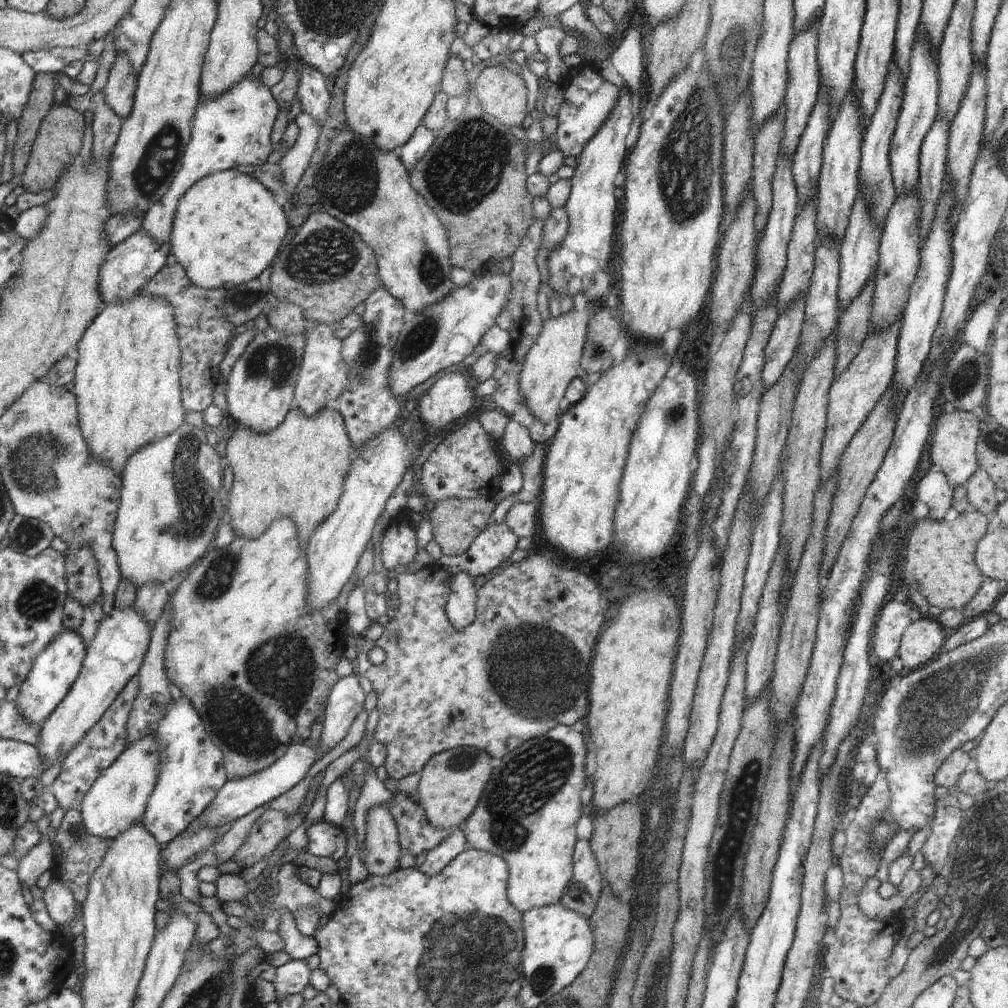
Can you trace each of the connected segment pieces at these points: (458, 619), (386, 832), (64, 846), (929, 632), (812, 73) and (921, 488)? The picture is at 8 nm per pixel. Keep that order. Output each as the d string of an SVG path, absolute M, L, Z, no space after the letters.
M462 571L450 575L450 594L445 611L454 628L463 629L472 624L476 604L477 591L474 587L474 578Z
M383 804L367 813L367 831L362 861L370 875L387 877L399 867L402 849L393 816Z
M79 810L65 811L60 826L51 834L54 846L54 880L67 886L78 905L82 906L88 894L88 885L95 870L100 866L103 856L108 852L113 839L94 838L86 829Z
M921 616L920 620L912 621L904 631L897 650L897 656L902 659L904 666L914 670L938 656L944 641L942 626L933 618Z
M819 20L811 24L807 31L793 37L788 55L788 80L785 92L785 127L780 145L780 156L792 158L810 115L816 104L821 84L819 81L819 66L817 61L817 34Z
M932 469L918 482L918 500L928 506L928 516L936 520L943 520L950 510L953 501L953 489L944 473L939 469Z

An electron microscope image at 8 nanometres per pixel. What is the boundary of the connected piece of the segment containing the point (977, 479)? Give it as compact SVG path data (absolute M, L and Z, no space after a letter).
M979 468L964 484L970 504L973 504L978 512L992 512L998 506L996 498L996 485L988 476L988 473Z

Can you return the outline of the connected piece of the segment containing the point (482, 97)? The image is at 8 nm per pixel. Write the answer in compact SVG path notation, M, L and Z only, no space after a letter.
M497 64L481 70L472 92L483 109L503 125L522 127L529 114L526 108L526 82L514 71Z

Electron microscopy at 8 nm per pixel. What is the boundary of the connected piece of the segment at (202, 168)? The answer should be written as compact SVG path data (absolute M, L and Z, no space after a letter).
M246 75L219 97L200 95L199 106L191 122L191 137L181 169L166 194L144 214L141 229L159 245L171 240L173 220L178 201L188 189L205 176L235 169L237 166L262 166L273 151L270 143L272 126L278 116L279 104L259 77Z

